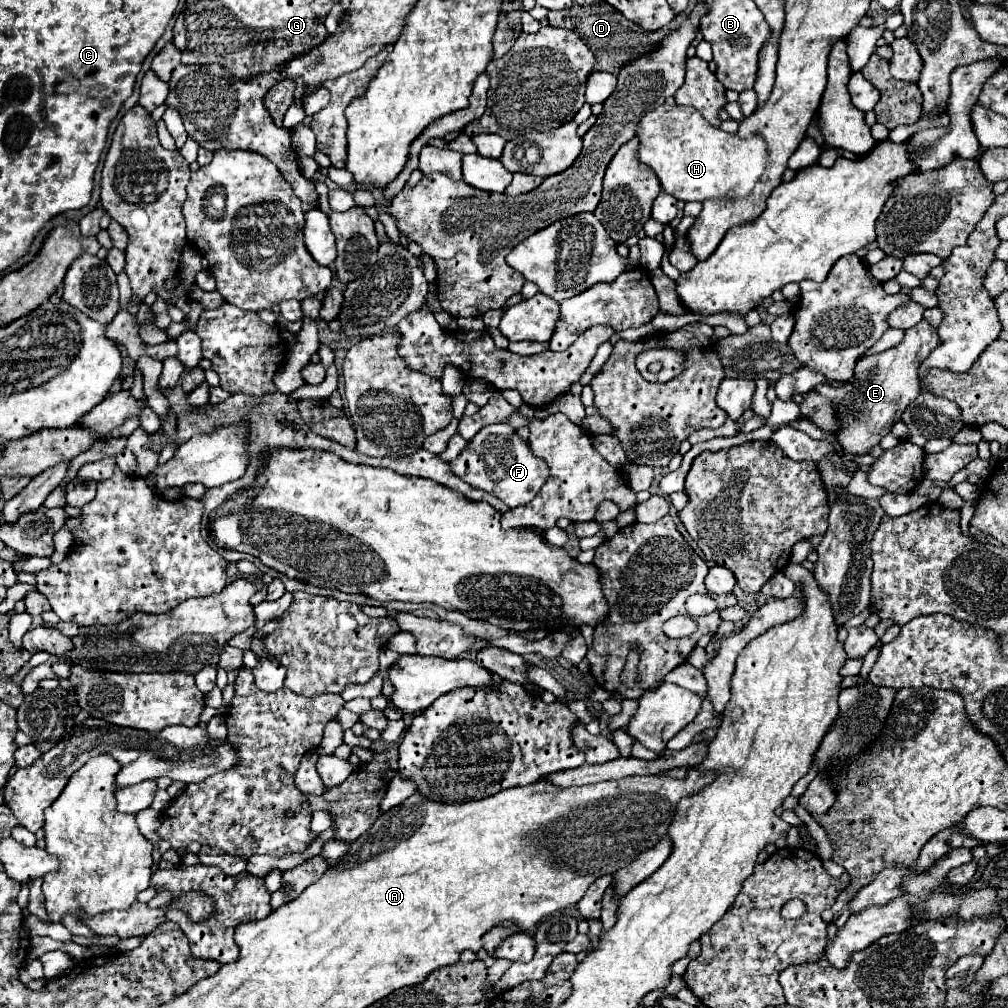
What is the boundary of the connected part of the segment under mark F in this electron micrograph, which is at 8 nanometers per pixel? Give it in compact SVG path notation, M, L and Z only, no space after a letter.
M489 424L479 430L473 440L465 446L465 450L449 462L453 474L465 480L473 488L481 488L499 500L503 500L509 508L523 506L531 502L549 476L549 468L541 458L535 458L529 444L519 438L519 434L509 424Z

